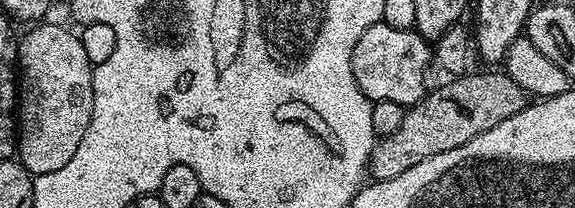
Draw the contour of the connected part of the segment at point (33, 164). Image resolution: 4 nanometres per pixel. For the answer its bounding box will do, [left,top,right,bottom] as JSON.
[18,23,94,173]

